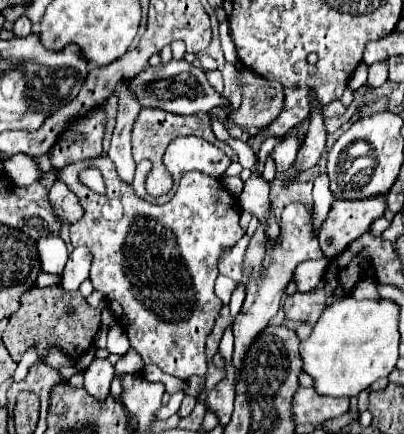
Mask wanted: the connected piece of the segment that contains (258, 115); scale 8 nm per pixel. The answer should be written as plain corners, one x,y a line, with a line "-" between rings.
240,66
236,70
237,79
242,83
242,106
228,114
228,120
238,126
256,126
272,122
282,110
282,86
278,82
266,80
252,70

